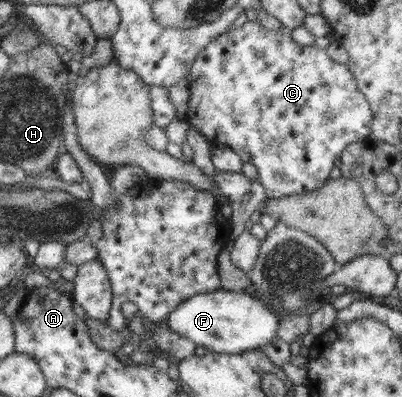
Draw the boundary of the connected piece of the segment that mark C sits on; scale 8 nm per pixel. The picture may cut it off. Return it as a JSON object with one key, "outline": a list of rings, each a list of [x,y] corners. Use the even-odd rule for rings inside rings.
{"outline":[[[257,21],[244,22],[236,30],[230,29],[225,34],[214,38],[195,58],[188,76],[190,86],[190,99],[186,109],[186,121],[190,126],[199,130],[210,144],[218,143],[228,145],[240,158],[242,162],[251,162],[256,166],[258,181],[264,185],[264,194],[267,198],[282,198],[286,195],[299,195],[304,191],[313,191],[320,188],[330,176],[330,170],[334,166],[334,160],[339,158],[342,151],[349,144],[369,138],[372,128],[374,113],[366,96],[358,89],[356,79],[352,71],[345,64],[338,63],[326,53],[326,49],[320,49],[316,45],[304,46],[292,39],[289,30],[284,27],[279,30],[270,30]]]}

